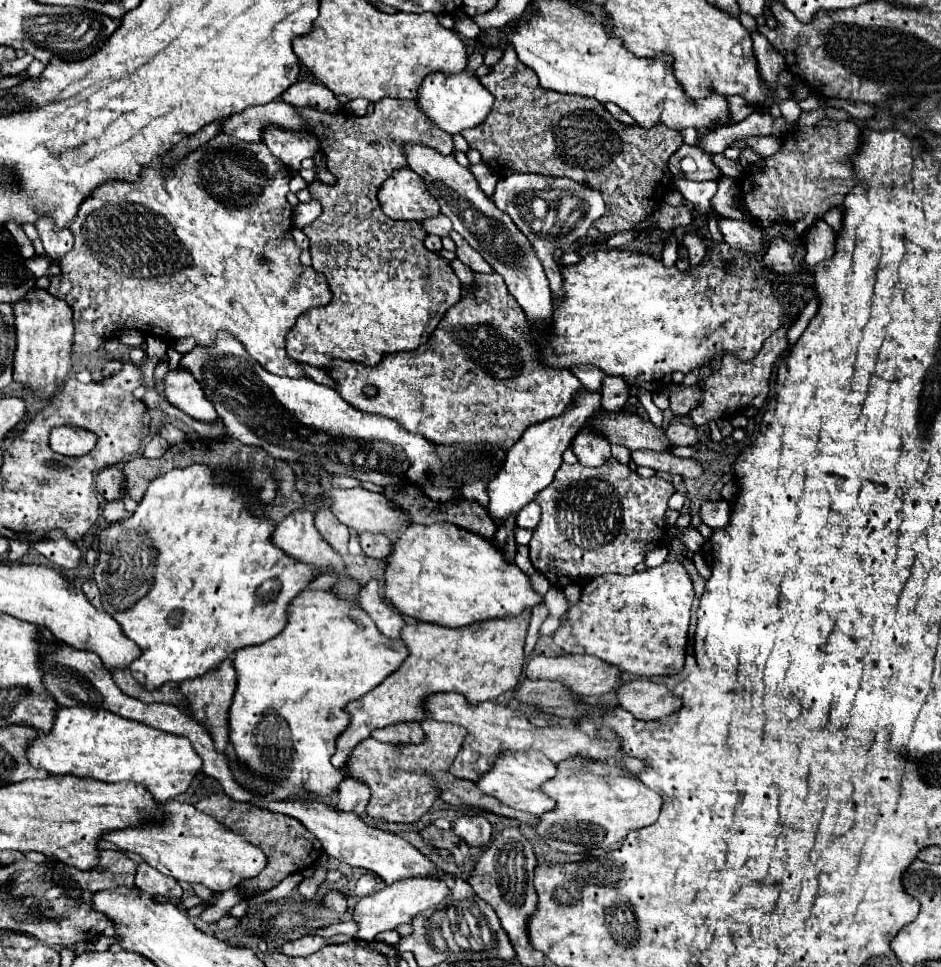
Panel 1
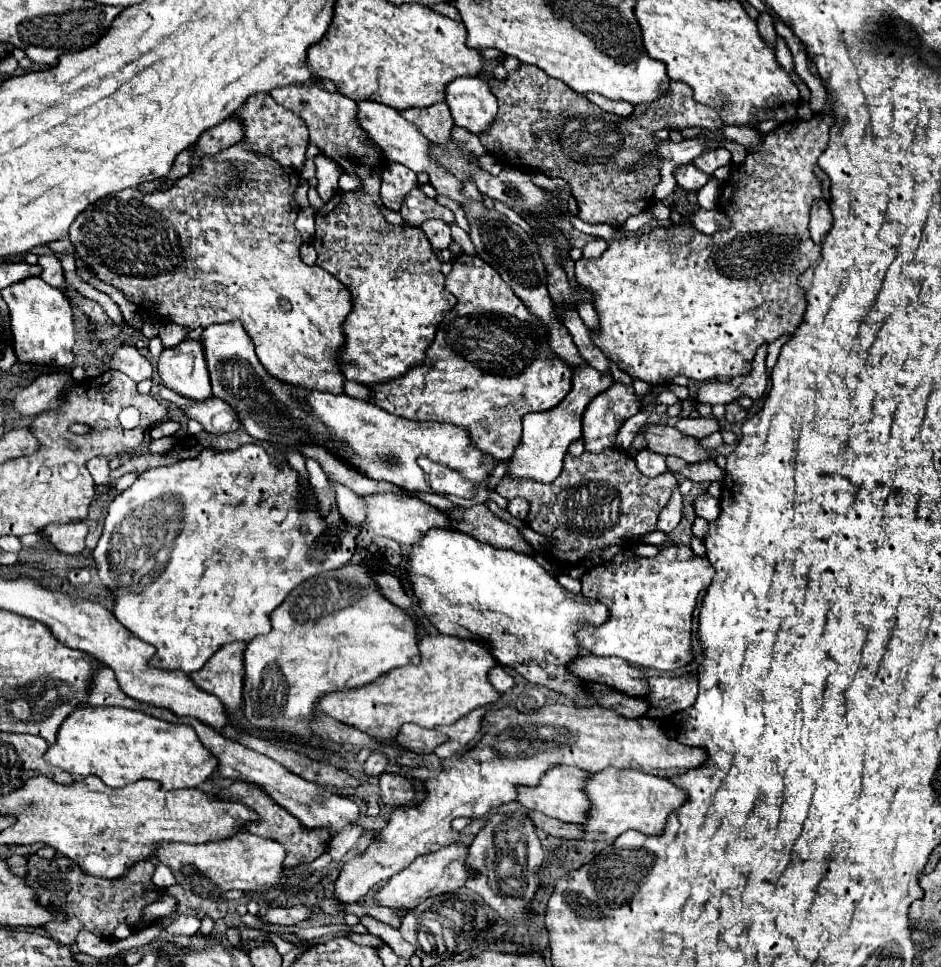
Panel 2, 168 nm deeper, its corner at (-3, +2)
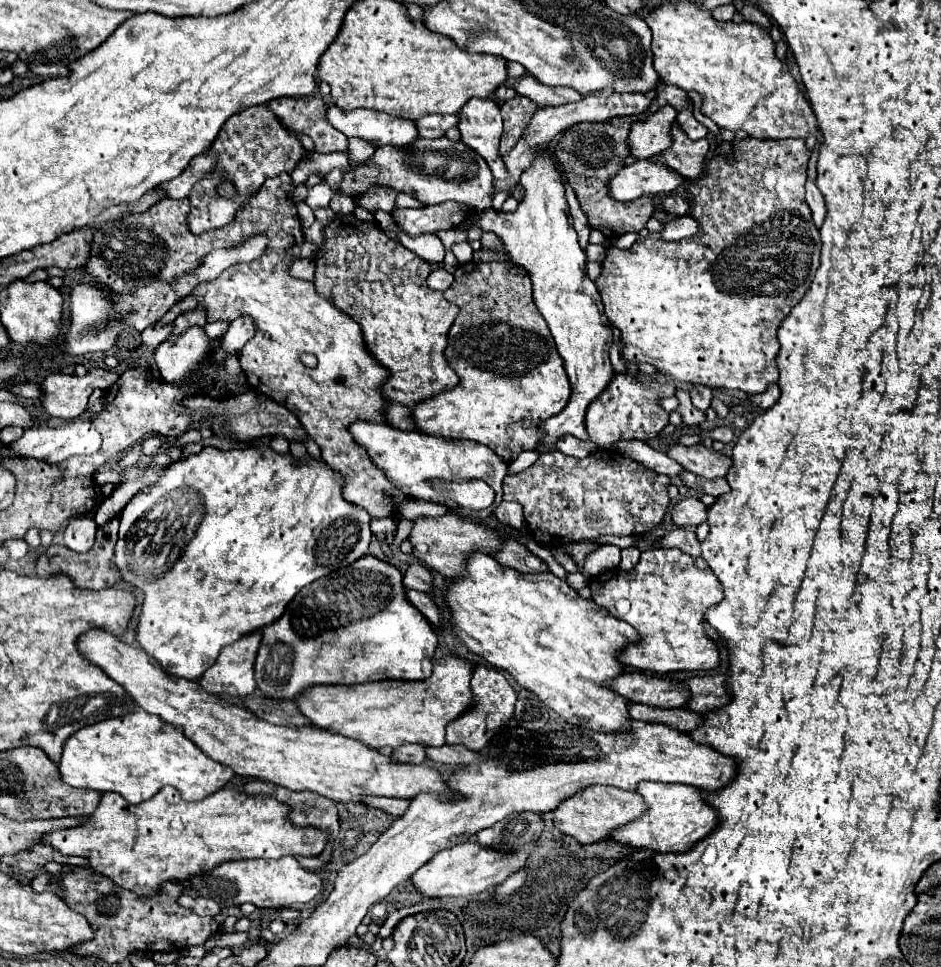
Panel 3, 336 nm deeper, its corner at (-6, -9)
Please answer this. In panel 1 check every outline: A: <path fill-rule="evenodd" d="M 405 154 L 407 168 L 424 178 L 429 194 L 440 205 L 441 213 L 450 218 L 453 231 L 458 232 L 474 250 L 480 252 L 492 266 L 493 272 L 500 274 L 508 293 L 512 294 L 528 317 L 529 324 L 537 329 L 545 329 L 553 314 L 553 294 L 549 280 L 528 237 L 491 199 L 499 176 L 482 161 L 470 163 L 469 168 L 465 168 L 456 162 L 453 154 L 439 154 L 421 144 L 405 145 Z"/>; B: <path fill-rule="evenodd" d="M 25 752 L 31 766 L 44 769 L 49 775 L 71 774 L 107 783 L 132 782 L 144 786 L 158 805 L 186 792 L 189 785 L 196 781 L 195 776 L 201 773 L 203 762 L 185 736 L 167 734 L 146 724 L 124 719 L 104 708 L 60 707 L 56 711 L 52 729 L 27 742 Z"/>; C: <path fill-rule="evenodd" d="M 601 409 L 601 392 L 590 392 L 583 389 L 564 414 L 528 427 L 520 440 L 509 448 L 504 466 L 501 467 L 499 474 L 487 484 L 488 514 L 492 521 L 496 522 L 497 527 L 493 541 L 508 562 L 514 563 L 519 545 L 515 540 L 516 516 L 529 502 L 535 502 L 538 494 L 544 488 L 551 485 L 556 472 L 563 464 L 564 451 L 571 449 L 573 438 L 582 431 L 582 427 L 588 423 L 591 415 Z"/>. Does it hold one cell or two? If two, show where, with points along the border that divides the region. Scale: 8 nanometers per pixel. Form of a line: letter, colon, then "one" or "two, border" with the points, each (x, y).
A: two, border (469, 168), (479, 187), (490, 197)
B: one
C: one

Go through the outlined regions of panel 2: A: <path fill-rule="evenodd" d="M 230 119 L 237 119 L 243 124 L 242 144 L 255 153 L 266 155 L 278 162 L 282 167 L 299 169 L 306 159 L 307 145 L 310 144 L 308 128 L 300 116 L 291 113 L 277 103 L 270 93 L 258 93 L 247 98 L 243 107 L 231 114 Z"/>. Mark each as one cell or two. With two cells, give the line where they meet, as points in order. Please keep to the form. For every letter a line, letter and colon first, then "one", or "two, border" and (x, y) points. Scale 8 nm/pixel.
A: one

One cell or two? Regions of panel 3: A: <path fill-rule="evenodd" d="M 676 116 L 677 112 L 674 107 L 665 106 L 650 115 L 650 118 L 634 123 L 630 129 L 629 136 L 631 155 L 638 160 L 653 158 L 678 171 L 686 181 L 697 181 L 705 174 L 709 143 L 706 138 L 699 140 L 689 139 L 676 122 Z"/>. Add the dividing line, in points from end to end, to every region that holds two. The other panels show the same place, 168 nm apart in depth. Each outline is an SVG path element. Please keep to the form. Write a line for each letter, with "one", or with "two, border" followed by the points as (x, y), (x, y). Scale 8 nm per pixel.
A: two, border (675, 121), (671, 126), (671, 145), (653, 158)

